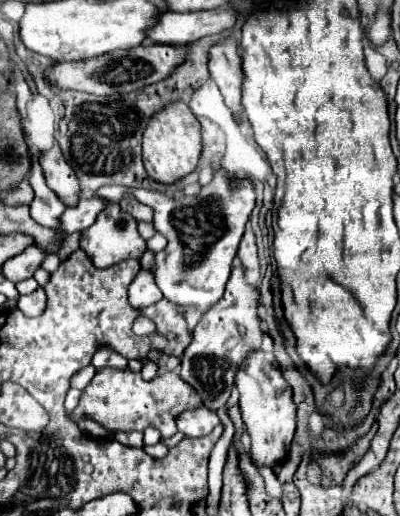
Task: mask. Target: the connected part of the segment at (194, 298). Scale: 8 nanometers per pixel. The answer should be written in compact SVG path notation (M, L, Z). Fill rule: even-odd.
M220 164L214 170L212 180L200 186L200 192L194 196L184 194L174 198L160 190L126 186L104 186L96 192L96 196L108 198L108 202L116 204L126 196L134 196L138 202L154 210L154 228L168 238L166 250L156 254L156 266L152 272L164 298L176 302L182 308L198 306L202 310L222 298L224 284L228 282L232 270L232 260L244 234L244 226L256 206L254 182L250 178L230 178Z

